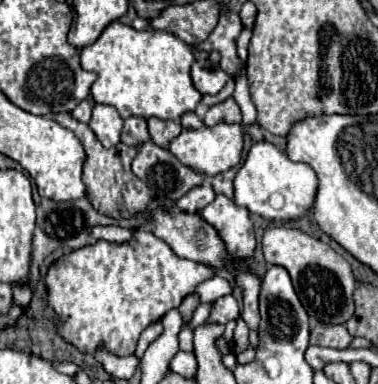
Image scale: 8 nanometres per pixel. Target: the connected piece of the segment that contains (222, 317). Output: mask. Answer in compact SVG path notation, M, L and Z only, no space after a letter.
M222 296L220 300L216 300L212 304L212 312L210 312L208 322L226 324L228 320L236 320L238 316L240 316L240 310L238 310L238 304L236 304L234 296Z

